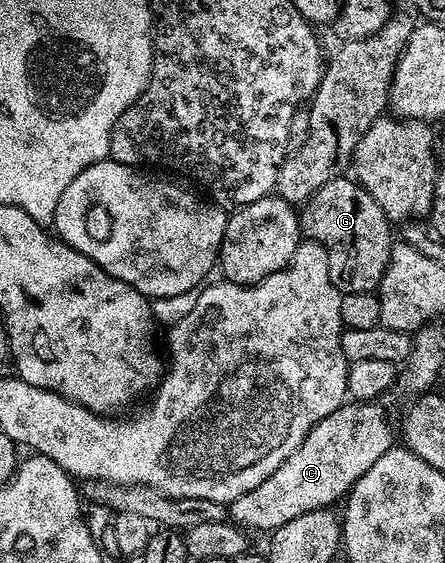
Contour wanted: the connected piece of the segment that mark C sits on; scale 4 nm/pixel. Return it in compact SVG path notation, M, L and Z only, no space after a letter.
M381 401L342 403L335 413L323 417L323 421L310 429L291 457L287 457L263 485L234 501L232 522L245 529L258 527L264 533L272 533L303 513L332 508L332 503L336 499L344 500L359 477L394 446L393 431L395 435L394 424L393 427L389 424L389 411Z

